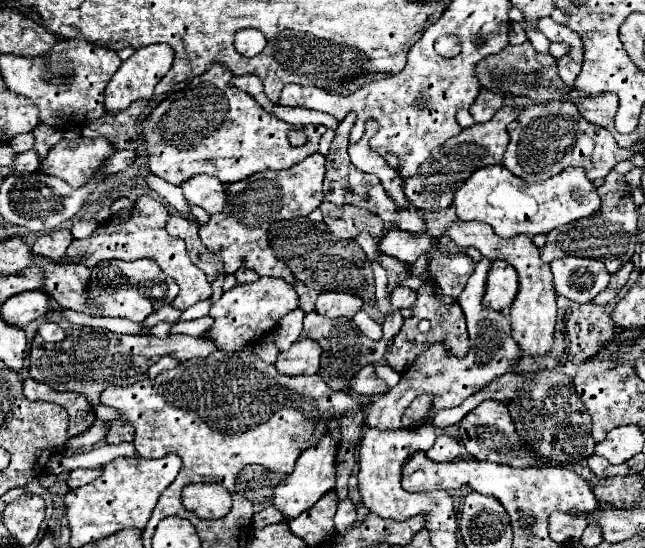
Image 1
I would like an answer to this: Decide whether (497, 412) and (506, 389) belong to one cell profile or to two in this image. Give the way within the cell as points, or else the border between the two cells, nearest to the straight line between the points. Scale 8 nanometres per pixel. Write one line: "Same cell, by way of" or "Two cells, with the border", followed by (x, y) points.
Two cells, with the border (459, 423), (480, 403), (488, 399), (496, 400), (508, 406), (516, 433), (524, 442)

